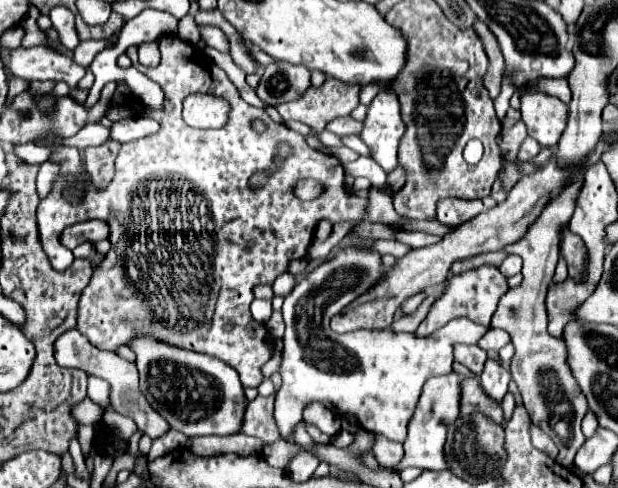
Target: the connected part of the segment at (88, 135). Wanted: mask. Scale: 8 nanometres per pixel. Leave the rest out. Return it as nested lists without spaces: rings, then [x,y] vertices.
[[[101,123],[85,125],[85,129],[81,129],[81,133],[67,139],[67,145],[83,151],[83,149],[93,147],[93,145],[103,145],[109,139],[109,135],[111,135],[111,127],[105,127]]]

